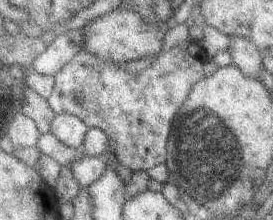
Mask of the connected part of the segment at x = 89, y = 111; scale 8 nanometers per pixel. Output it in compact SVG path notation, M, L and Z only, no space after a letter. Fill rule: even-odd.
M192 39L180 41L168 51L161 49L155 56L154 61L142 71L128 73L126 69L118 67L119 64L102 61L80 49L68 63L64 63L54 75L51 75L54 85L45 99L46 103L55 114L72 114L88 128L101 129L107 135L110 149L122 167L132 172L146 171L154 165L165 163L166 147L164 145L166 145L166 137L168 137L173 117L192 89L192 85L204 77L202 65L209 57L204 53L201 43Z

